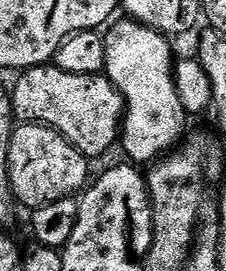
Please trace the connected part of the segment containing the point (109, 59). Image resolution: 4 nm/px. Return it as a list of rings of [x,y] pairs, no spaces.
[[[113,21],[104,34],[104,74],[124,98],[124,121],[119,145],[124,145],[124,150],[133,158],[129,158],[133,163],[152,164],[175,150],[186,134],[186,115],[176,91],[174,57],[172,58],[172,46],[168,43],[171,41],[140,22],[123,21]]]

